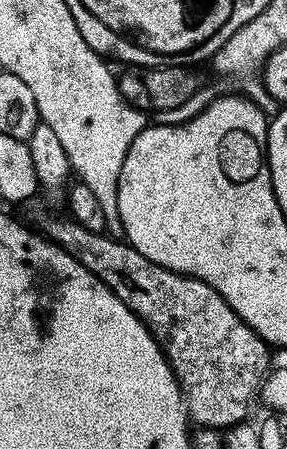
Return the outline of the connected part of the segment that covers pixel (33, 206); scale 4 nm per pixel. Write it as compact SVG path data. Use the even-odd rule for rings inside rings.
M40 199L24 201L19 205L21 211L20 224L41 234L42 237L66 249L73 258L87 271L91 271L103 282L151 331L151 335L161 344L169 366L177 377L185 396L185 406L189 409L189 420L194 426L203 429L220 429L228 431L249 420L254 412L253 400L258 400L259 394L271 372L271 346L258 333L251 331L235 311L207 283L198 277L186 277L170 269L159 267L147 259L147 255L139 255L133 246L122 243L112 236L92 234L74 219L61 221L57 213L52 213Z

